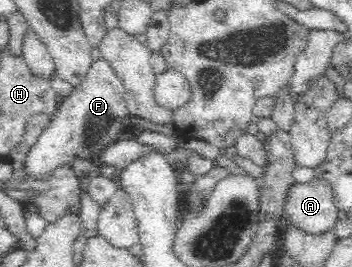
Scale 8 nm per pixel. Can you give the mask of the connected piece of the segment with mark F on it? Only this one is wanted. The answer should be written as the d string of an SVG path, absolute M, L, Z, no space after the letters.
M95 55L85 79L57 107L48 129L28 154L28 173L34 177L51 175L59 165L71 165L77 154L94 160L97 154L118 140L125 129L124 117L131 115L124 102L125 88L110 63Z

